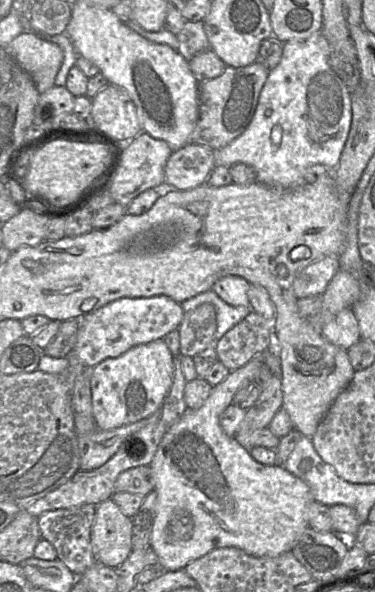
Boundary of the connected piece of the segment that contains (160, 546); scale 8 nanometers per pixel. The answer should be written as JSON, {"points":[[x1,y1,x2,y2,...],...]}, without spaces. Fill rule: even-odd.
{"points":[[263,355,254,357,245,366,232,371,214,386,205,403,196,410,187,408,182,417,163,436,149,464,157,495,156,516,150,547,166,571,184,569,189,563,214,549,237,547,256,557,277,557,292,551,308,526,307,507,313,500,309,486,282,465,257,462,250,450,228,436,220,425,224,410,232,404,236,392,254,379,264,365]]}

